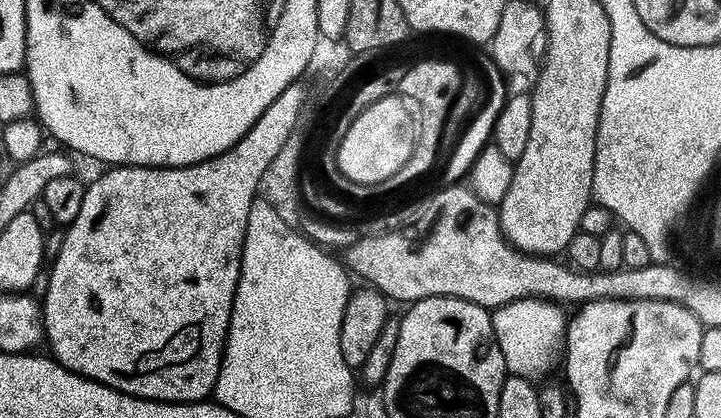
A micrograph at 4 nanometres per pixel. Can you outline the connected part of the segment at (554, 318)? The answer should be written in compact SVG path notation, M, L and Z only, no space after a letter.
M543 298L515 300L492 312L492 325L498 346L502 350L504 367L511 375L528 381L540 379L556 364L556 355L565 347L565 309L559 303Z

